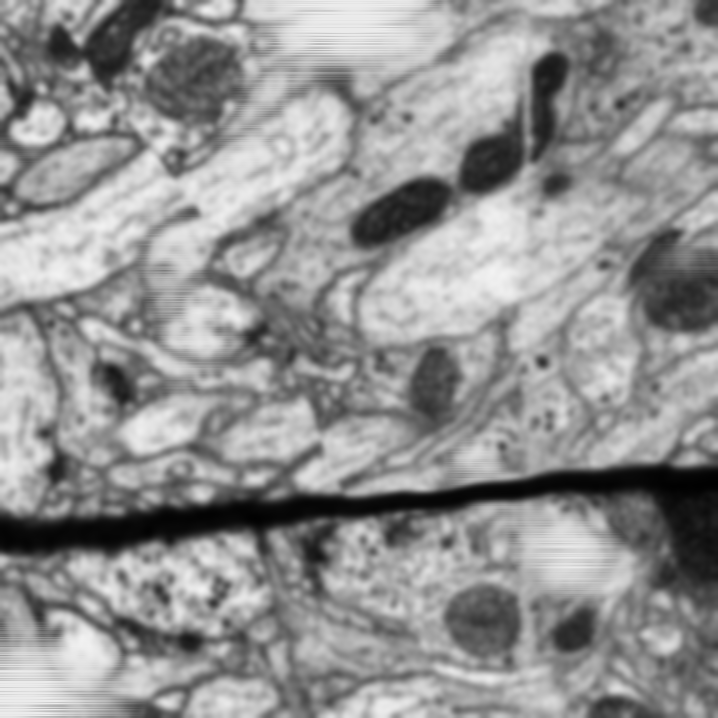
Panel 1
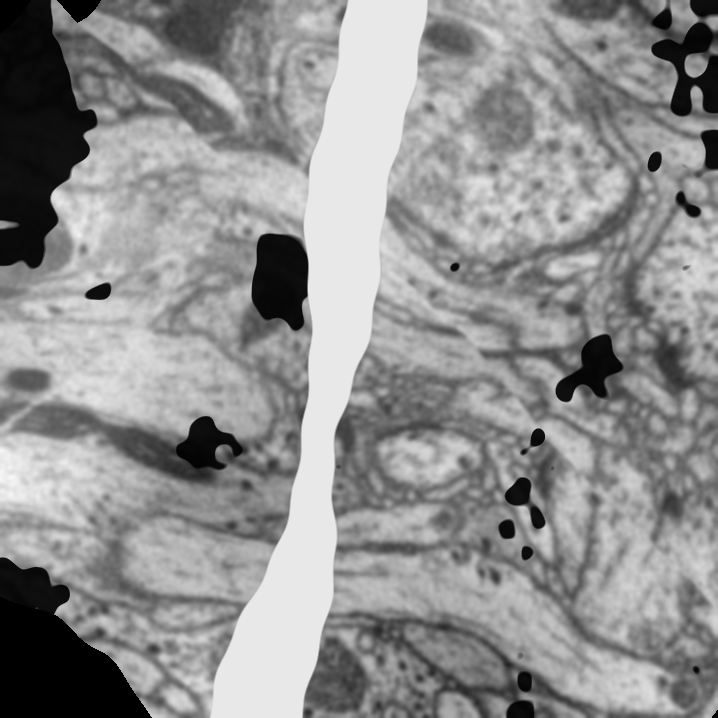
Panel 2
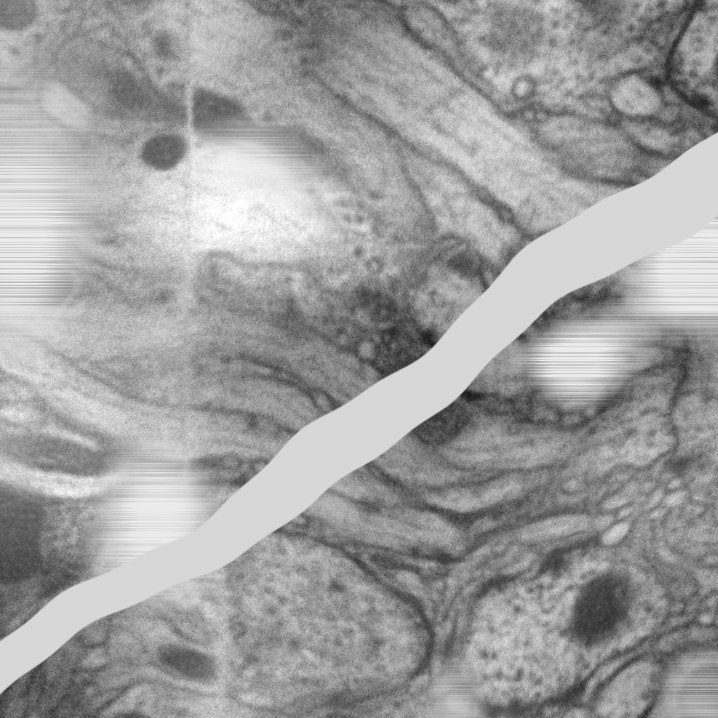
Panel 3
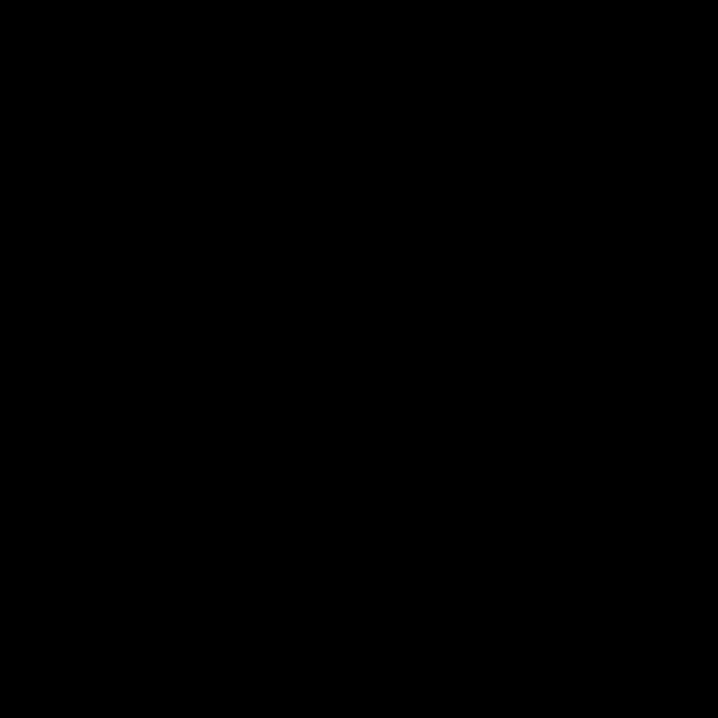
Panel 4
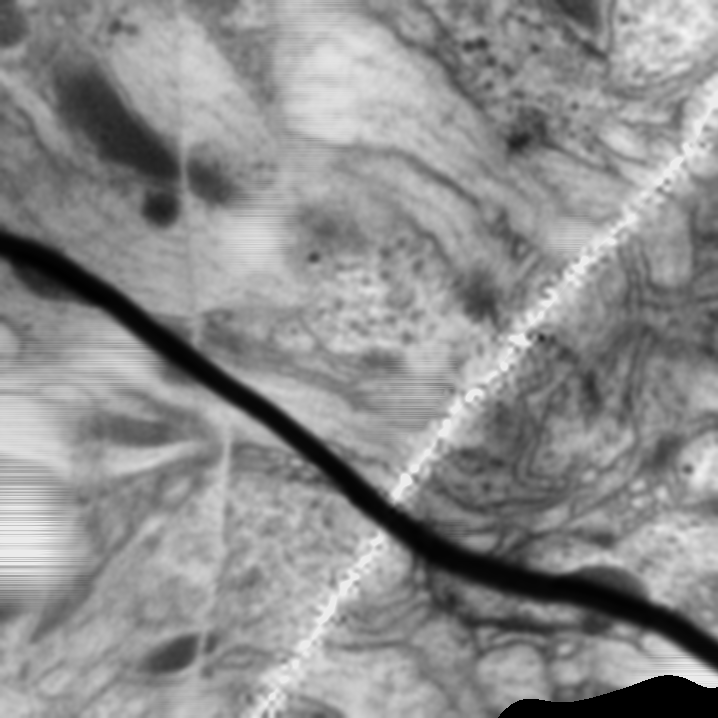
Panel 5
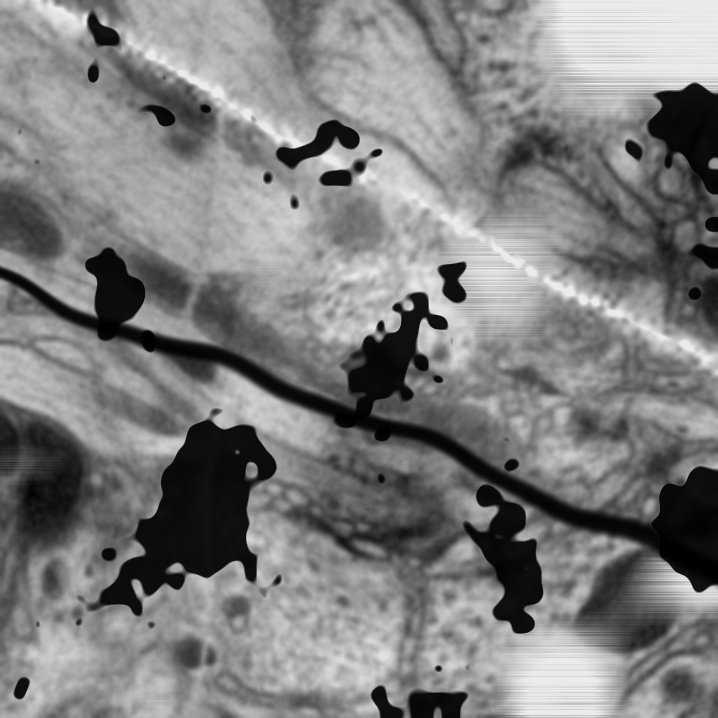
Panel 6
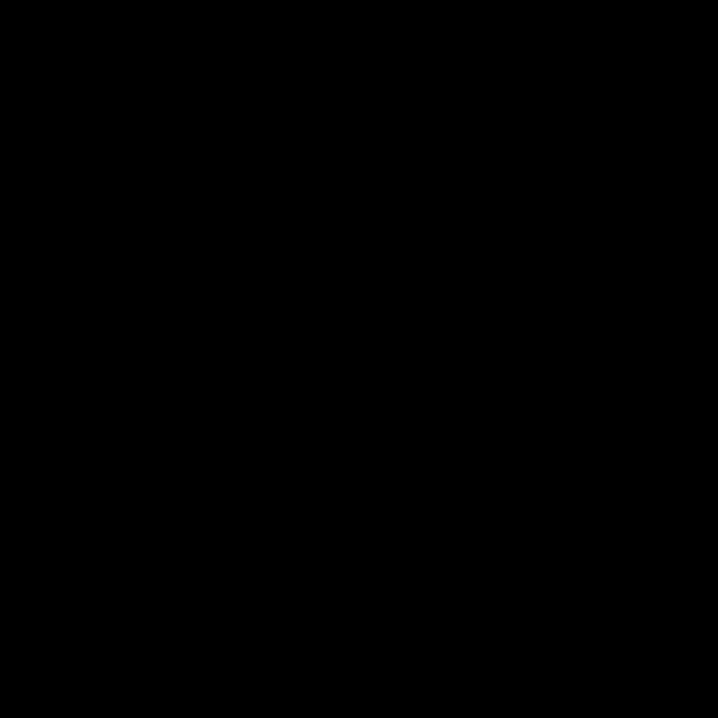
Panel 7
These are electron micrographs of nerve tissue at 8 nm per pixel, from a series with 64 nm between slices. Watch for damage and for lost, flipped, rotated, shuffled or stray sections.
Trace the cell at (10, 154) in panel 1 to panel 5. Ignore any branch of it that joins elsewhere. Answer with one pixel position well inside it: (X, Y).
(633, 171)

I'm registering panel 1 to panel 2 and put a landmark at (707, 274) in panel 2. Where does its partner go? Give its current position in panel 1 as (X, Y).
(195, 563)

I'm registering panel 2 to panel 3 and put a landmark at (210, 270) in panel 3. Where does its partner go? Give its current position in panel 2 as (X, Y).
(172, 315)

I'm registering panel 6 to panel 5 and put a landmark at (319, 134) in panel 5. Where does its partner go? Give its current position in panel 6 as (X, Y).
(347, 112)

